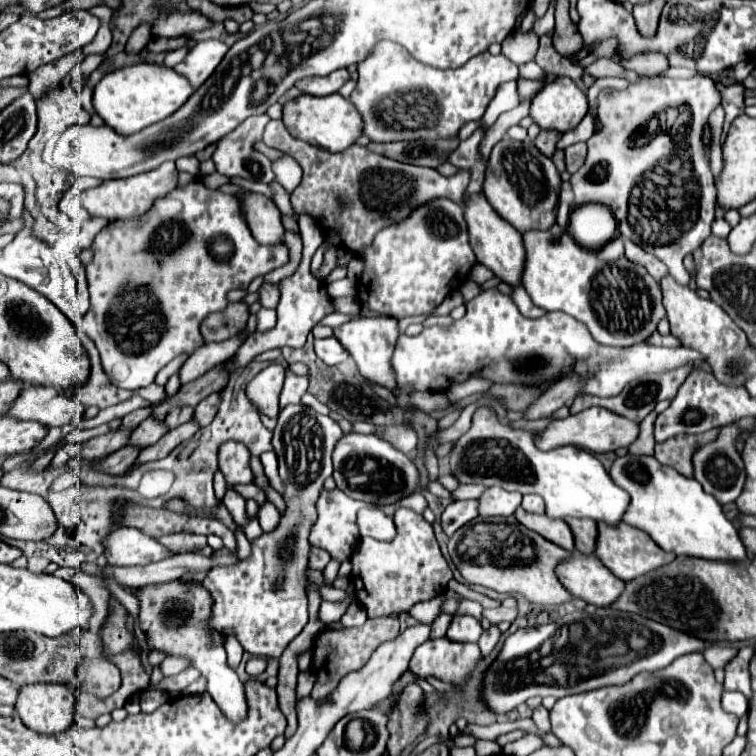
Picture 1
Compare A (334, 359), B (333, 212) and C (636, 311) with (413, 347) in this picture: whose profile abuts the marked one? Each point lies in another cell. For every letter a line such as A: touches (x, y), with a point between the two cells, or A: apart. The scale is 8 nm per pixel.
A: apart
B: apart
C: touches (590, 333)

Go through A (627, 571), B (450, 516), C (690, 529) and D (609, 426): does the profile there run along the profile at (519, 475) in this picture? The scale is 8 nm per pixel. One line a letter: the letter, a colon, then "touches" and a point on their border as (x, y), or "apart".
A: touches (609, 524)
B: apart
C: touches (624, 490)
D: touches (559, 446)

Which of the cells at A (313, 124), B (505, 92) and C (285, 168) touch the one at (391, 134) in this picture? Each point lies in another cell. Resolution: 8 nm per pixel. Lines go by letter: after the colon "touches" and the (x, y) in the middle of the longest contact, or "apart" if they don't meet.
A: touches (358, 112)
B: touches (495, 94)
C: apart

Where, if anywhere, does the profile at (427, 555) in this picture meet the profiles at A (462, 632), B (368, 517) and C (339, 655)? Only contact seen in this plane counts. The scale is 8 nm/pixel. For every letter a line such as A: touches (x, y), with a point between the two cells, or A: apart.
A: apart
B: touches (378, 539)
C: touches (379, 617)

